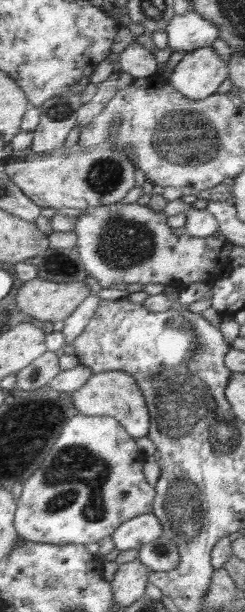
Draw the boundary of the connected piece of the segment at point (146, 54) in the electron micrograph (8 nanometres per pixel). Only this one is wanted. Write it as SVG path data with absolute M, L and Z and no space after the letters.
M132 43L118 56L121 70L130 74L133 81L158 76L156 72L158 70L156 56L152 51L146 50L144 46Z

